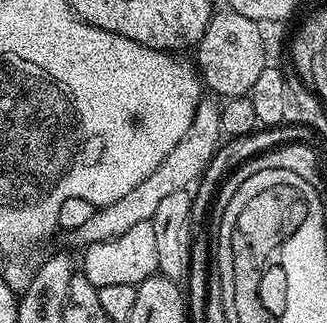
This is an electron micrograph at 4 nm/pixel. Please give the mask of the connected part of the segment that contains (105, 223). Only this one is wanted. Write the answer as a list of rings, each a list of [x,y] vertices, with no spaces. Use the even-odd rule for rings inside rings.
[[[202,98],[201,104],[197,106],[191,129],[187,129],[183,141],[179,141],[179,145],[175,145],[175,149],[171,149],[171,153],[167,153],[167,157],[163,157],[163,161],[159,161],[155,170],[143,177],[143,181],[139,181],[139,185],[135,185],[131,193],[119,197],[119,201],[111,201],[111,205],[94,210],[93,215],[71,233],[71,239],[81,243],[82,248],[99,241],[111,241],[111,237],[127,233],[127,229],[139,225],[139,221],[152,220],[155,209],[159,209],[159,204],[170,193],[186,190],[190,185],[196,184],[223,139],[219,125],[220,112],[221,103],[216,98]]]

